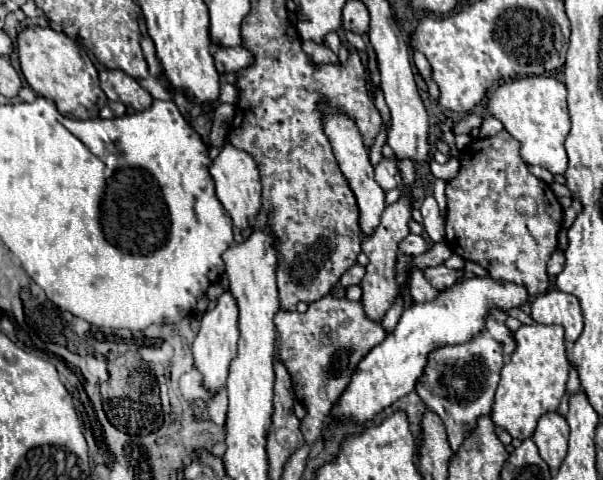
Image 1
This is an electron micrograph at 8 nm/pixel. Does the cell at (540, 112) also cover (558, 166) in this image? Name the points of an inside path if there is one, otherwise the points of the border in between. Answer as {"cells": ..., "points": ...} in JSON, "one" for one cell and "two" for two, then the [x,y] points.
{"cells":"one","points":[[552,156]]}

